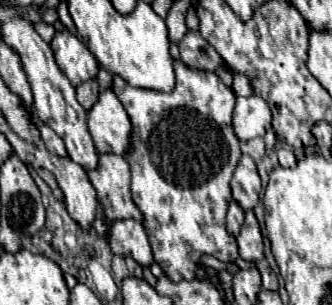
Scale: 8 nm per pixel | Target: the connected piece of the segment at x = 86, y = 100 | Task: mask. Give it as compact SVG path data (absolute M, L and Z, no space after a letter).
M92 78L92 80L84 82L84 84L82 84L82 88L78 88L78 92L80 92L80 98L78 98L78 100L80 100L80 104L82 104L86 110L90 110L90 108L92 108L92 104L96 102L98 92L100 92L96 78Z

